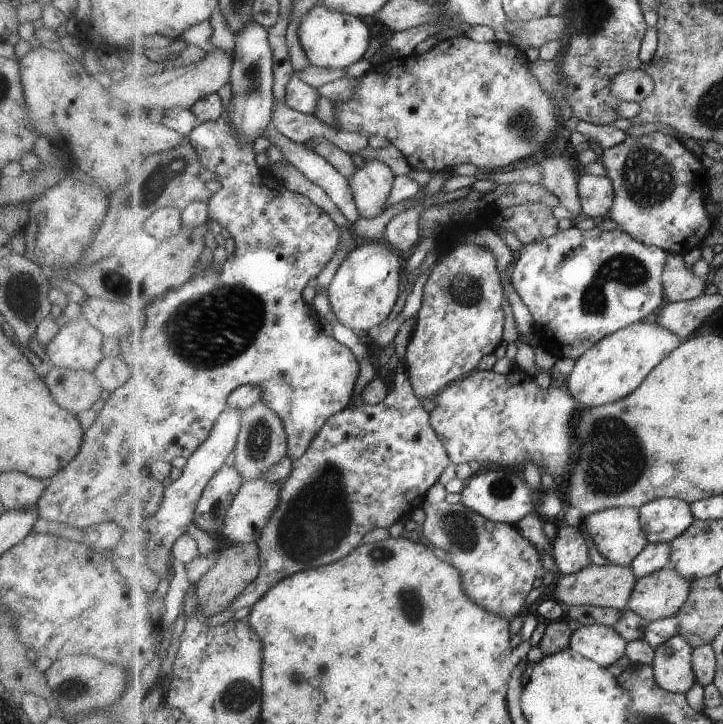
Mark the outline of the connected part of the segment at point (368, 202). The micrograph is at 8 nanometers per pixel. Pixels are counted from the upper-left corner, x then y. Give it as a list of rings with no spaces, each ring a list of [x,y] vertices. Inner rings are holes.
[[[375,159],[367,161],[349,178],[353,198],[363,218],[375,218],[391,206],[388,200],[393,180],[393,170]]]

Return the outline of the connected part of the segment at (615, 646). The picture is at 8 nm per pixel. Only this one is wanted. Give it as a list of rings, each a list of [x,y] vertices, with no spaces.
[[[581,625],[571,637],[571,648],[603,666],[611,666],[626,655],[627,640],[609,625]]]

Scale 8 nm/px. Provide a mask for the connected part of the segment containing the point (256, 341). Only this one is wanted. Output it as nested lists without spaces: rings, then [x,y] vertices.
[[[224,112],[219,120],[204,122],[194,128],[188,134],[188,138],[193,142],[193,146],[197,148],[205,169],[217,174],[216,178],[221,187],[208,202],[210,204],[210,218],[216,220],[222,228],[225,228],[231,234],[235,242],[234,251],[223,262],[219,273],[213,271],[210,266],[204,267],[203,271],[194,274],[193,278],[187,284],[181,286],[179,290],[171,290],[165,296],[155,298],[155,302],[146,306],[144,311],[147,313],[147,324],[145,324],[147,328],[143,328],[141,334],[139,334],[139,330],[133,330],[133,332],[127,332],[125,336],[117,338],[120,346],[120,357],[131,368],[131,376],[127,377],[127,380],[119,388],[104,395],[97,406],[94,421],[83,433],[77,454],[61,470],[46,480],[45,490],[43,490],[39,500],[36,502],[38,516],[43,520],[59,522],[59,524],[67,524],[67,526],[74,526],[79,529],[101,522],[115,522],[129,536],[135,534],[140,536],[145,529],[146,518],[141,512],[141,506],[133,504],[133,497],[128,488],[133,488],[134,484],[138,484],[139,488],[141,488],[147,476],[161,472],[177,457],[183,456],[183,458],[188,459],[193,456],[195,451],[209,438],[217,419],[227,406],[227,399],[235,392],[236,388],[245,384],[259,386],[263,390],[262,401],[271,410],[275,410],[275,412],[279,413],[279,416],[282,416],[290,443],[288,455],[293,460],[301,459],[303,454],[309,450],[314,438],[326,426],[327,420],[331,416],[353,404],[352,400],[356,391],[355,384],[357,384],[357,378],[359,378],[359,360],[357,360],[357,356],[353,354],[351,348],[337,342],[332,335],[319,334],[317,320],[265,320],[265,318],[279,318],[283,314],[287,314],[287,316],[293,314],[293,318],[311,318],[313,305],[309,306],[309,303],[305,302],[305,298],[303,298],[304,291],[307,284],[311,282],[311,278],[315,278],[319,272],[325,269],[325,266],[329,264],[329,261],[341,246],[341,242],[343,242],[341,238],[342,228],[337,226],[333,222],[333,218],[327,212],[323,212],[319,206],[313,204],[307,196],[291,192],[289,188],[285,188],[283,181],[259,166],[257,158],[255,158],[256,150],[253,140],[235,136],[235,133],[231,132],[231,130],[233,130],[233,122],[227,118],[227,112]]]

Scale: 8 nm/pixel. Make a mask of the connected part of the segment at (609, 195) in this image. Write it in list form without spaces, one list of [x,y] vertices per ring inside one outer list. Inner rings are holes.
[[[581,174],[578,190],[585,217],[603,218],[611,210],[616,195],[608,176]]]

